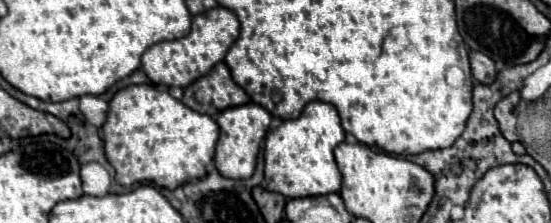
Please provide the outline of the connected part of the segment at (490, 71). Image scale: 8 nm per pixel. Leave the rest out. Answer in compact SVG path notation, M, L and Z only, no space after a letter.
M473 50L473 52L469 52L469 60L471 60L471 72L481 84L495 82L497 70L495 70L495 62L489 56Z

